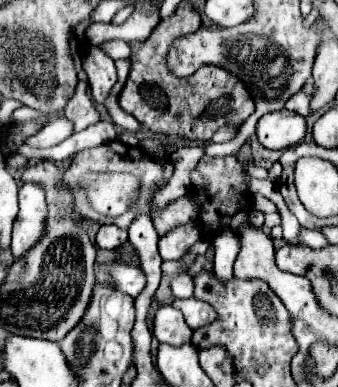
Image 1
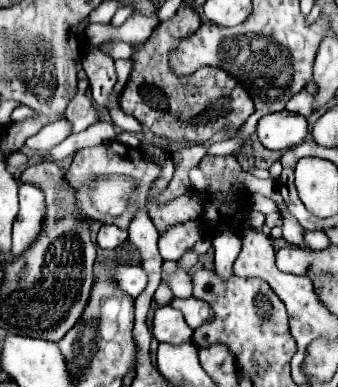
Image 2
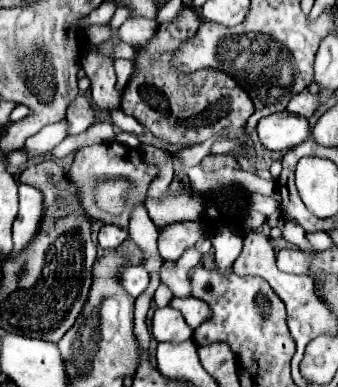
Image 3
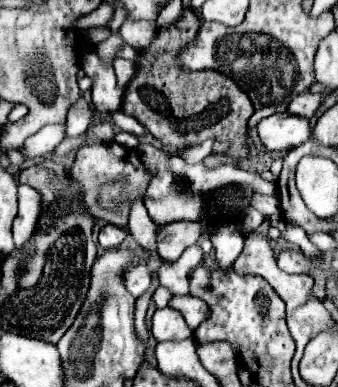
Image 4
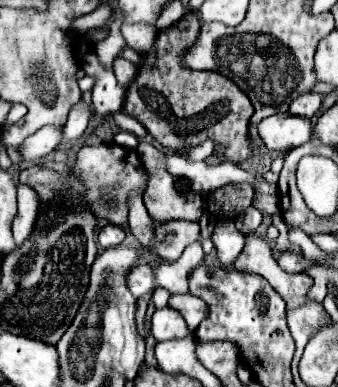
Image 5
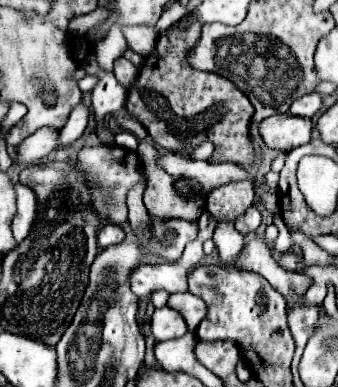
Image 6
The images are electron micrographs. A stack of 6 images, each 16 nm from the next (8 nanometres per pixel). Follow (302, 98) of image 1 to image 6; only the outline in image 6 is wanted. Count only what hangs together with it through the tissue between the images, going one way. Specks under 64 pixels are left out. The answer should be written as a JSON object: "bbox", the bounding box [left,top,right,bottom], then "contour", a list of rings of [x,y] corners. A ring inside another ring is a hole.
{"bbox":[290,92,322,118],"contour":[[[312,92],[312,94],[302,96],[302,98],[298,98],[298,100],[294,100],[294,102],[292,102],[292,106],[290,106],[290,114],[312,118],[312,116],[320,110],[320,104],[322,104],[320,94]]]}

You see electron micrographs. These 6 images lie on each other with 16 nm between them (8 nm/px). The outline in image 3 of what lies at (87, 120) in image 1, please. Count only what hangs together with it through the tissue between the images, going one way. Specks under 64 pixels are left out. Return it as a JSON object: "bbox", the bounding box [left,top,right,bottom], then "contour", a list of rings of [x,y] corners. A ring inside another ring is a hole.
{"bbox":[66,78,96,134],"contour":[[[82,78],[82,80],[78,82],[80,92],[78,92],[78,96],[70,102],[70,106],[68,106],[68,110],[66,110],[66,118],[68,118],[68,122],[70,122],[70,134],[80,134],[80,132],[84,132],[90,124],[96,122],[96,110],[92,108],[90,100],[84,96],[88,86],[90,86],[88,78]]]}

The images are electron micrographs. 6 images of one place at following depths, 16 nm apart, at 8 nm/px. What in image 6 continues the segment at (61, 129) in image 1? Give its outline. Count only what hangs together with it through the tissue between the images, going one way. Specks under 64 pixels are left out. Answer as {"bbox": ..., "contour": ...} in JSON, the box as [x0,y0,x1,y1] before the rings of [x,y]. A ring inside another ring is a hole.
{"bbox":[16,128,60,164],"contour":[[[40,128],[36,134],[28,136],[16,150],[18,150],[18,162],[20,164],[34,164],[40,158],[46,158],[58,144],[60,128],[52,132],[52,128]]]}

